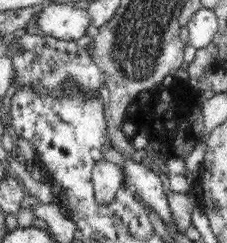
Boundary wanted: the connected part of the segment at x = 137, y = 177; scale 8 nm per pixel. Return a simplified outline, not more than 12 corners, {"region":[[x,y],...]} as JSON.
{"region":[[133,160],[125,171],[133,189],[172,223],[161,179]]}

